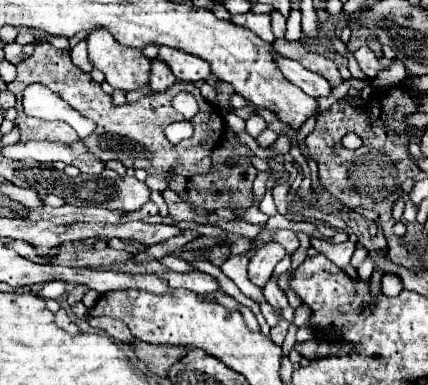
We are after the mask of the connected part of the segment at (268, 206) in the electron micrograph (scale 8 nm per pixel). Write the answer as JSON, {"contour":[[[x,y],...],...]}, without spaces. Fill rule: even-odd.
{"contour":[[[270,178],[266,184],[266,194],[262,201],[259,204],[259,209],[267,214],[269,217],[278,214],[277,208],[275,206],[273,196],[272,196],[272,189],[275,186],[275,178]]]}

